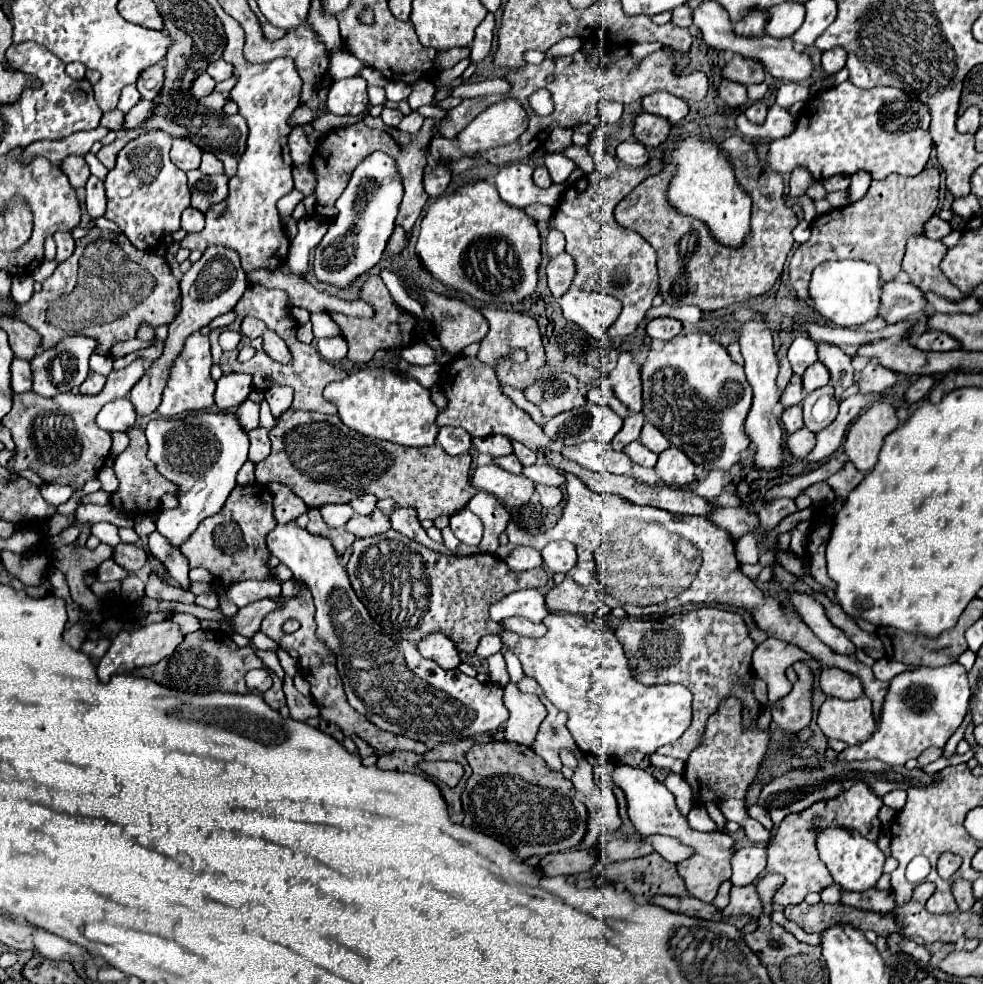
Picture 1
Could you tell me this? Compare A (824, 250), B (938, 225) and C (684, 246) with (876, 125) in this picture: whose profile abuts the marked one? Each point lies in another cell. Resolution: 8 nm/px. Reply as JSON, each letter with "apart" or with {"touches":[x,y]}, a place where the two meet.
{"A":{"touches":[900,174]},"B":"apart","C":{"touches":[772,169]}}

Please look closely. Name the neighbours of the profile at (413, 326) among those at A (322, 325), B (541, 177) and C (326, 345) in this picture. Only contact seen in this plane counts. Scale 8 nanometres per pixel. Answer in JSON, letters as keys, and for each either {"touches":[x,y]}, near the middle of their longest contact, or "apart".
{"A":{"touches":[336,324]},"B":"apart","C":{"touches":[346,346]}}

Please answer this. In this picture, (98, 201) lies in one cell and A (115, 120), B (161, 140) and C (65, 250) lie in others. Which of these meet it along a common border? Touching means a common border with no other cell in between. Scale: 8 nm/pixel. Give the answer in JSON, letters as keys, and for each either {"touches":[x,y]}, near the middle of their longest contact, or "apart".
{"A":"apart","B":{"touches":[106,197]},"C":"apart"}

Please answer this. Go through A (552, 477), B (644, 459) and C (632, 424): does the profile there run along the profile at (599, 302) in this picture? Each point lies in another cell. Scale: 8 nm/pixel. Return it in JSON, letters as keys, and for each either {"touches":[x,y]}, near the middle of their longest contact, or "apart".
{"A":"apart","B":"apart","C":"apart"}

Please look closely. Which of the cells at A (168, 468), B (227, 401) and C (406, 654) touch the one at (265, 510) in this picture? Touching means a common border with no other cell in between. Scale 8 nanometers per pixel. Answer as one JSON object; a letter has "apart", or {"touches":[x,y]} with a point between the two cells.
{"A":{"touches":[209,516]},"B":"apart","C":{"touches":[266,540]}}

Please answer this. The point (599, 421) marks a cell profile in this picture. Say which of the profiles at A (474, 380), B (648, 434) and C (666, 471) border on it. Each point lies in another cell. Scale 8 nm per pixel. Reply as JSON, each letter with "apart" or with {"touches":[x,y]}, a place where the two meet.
{"A":{"touches":[548,436]},"B":"apart","C":"apart"}

